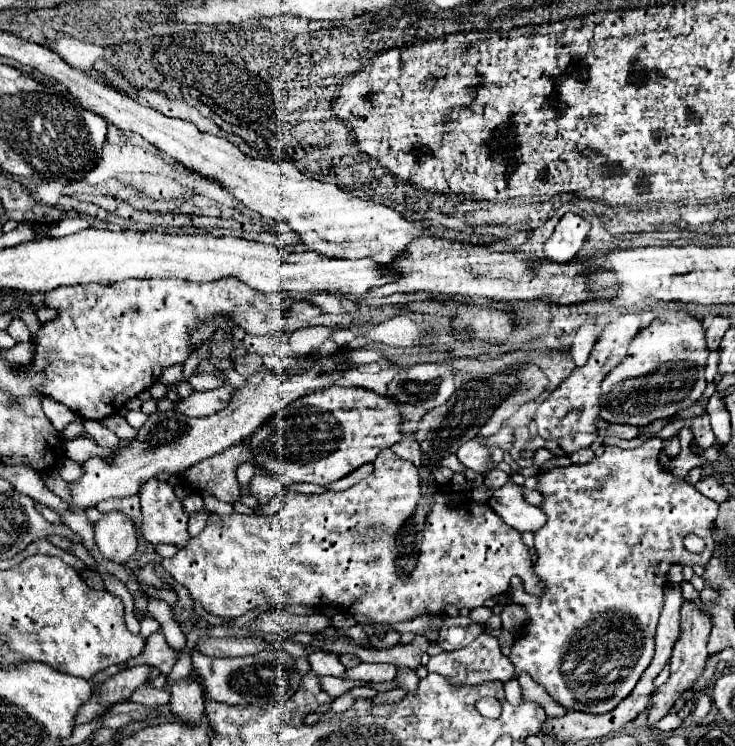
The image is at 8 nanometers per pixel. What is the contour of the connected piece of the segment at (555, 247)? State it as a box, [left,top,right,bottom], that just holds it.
[545,214,591,262]

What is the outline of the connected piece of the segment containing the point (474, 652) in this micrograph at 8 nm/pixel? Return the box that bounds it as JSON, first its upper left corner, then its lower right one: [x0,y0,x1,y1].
[427,633,515,684]

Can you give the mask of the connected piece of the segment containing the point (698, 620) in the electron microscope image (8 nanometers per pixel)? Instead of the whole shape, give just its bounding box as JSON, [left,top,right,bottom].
[647,602,711,728]

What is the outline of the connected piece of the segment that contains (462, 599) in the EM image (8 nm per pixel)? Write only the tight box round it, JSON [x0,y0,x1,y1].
[165,450,545,624]

